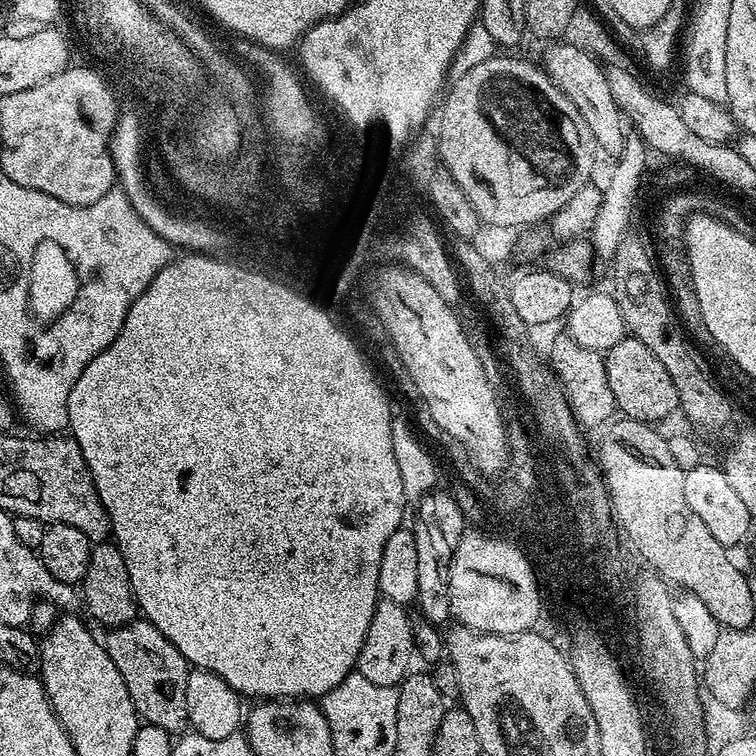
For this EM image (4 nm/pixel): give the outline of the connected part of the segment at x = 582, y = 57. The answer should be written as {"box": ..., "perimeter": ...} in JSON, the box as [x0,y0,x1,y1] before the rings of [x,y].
{"box":[542,42,626,154],"perimeter":[[[552,42],[545,47],[548,49],[544,52],[544,60],[542,59],[544,71],[559,86],[562,94],[566,94],[570,102],[574,102],[578,114],[582,114],[590,130],[595,147],[608,150],[611,154],[623,153],[626,141],[625,121],[622,119],[621,108],[614,102],[614,94],[610,94],[610,82],[605,65],[589,49],[588,53],[576,44],[564,43]]]}

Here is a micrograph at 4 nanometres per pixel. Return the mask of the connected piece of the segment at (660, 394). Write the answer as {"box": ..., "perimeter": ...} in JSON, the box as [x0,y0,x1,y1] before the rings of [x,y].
{"box":[604,338,679,425],"perimeter":[[[625,338],[618,342],[604,356],[604,365],[608,371],[610,391],[614,393],[617,409],[629,420],[641,420],[644,424],[655,425],[656,420],[664,420],[673,411],[679,409],[678,389],[670,378],[670,373],[662,367],[662,362],[642,346],[642,342]]]}

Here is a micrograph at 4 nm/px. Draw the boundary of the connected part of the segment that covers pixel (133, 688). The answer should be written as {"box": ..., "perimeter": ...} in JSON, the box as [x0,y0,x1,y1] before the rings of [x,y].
{"box":[103,618,190,733],"perimeter":[[[143,618],[111,629],[107,635],[103,637],[103,646],[110,654],[114,666],[118,666],[118,674],[122,674],[126,690],[130,690],[137,717],[143,723],[153,724],[167,732],[183,733],[189,727],[186,684],[190,665],[185,656],[168,641],[162,630],[158,630],[158,626]]]}

